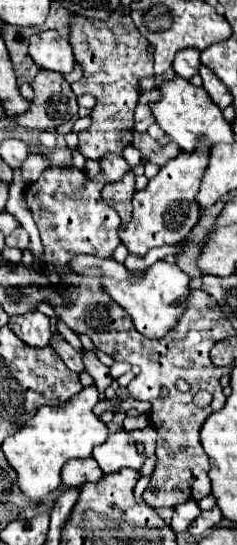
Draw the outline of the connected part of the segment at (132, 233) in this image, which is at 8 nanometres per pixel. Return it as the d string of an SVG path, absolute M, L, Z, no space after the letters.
M198 143L198 151L180 151L172 157L164 167L160 167L158 175L148 181L146 189L136 191L134 217L128 225L122 225L118 235L130 253L146 255L152 247L176 245L186 237L186 233L196 225L200 217L200 207L196 203L196 193L202 183L202 175L210 163L210 149Z

